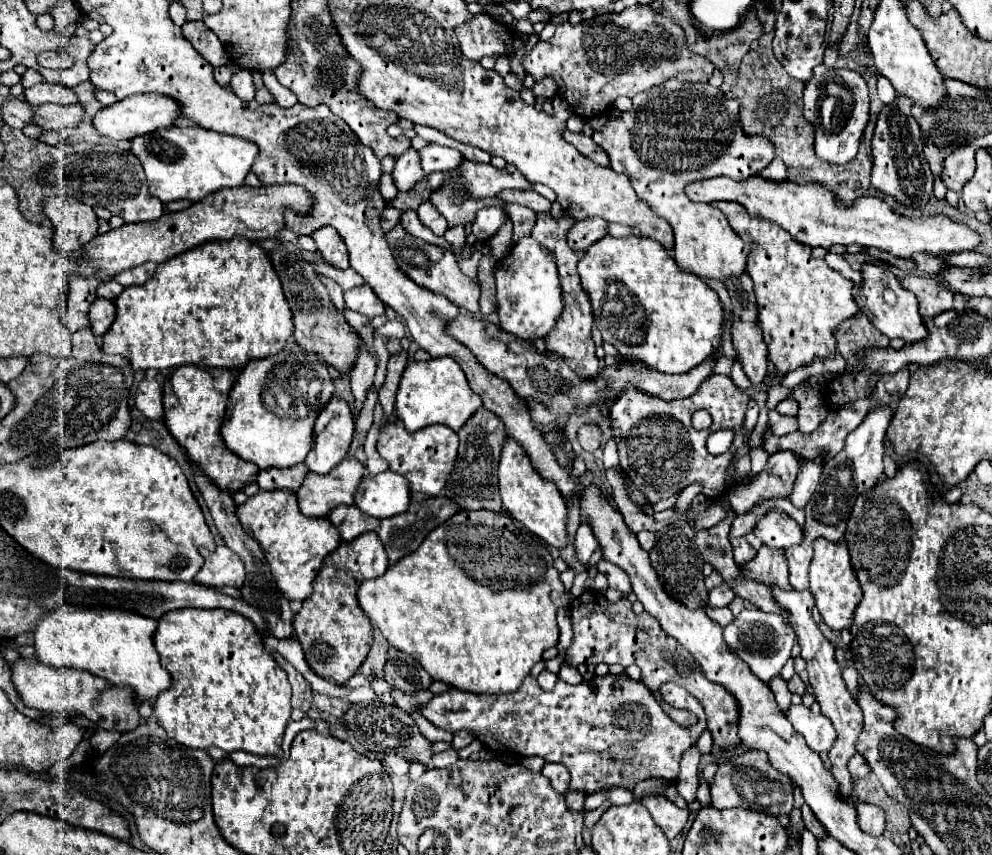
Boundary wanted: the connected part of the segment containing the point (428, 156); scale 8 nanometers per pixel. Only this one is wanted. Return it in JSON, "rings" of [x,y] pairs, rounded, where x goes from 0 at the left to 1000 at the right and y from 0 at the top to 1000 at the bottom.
{"rings":[[[430,168],[428,173],[424,173],[422,185],[424,185],[424,196],[428,199],[430,206],[434,204],[434,199],[439,199],[439,201],[441,199],[457,199],[467,187],[461,175],[443,171],[443,168]]]}

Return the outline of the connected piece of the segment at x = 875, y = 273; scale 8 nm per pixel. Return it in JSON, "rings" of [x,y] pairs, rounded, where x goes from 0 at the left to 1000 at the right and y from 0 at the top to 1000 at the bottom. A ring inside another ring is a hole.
{"rings":[[[870,306],[868,311],[868,335],[862,337],[860,342],[860,349],[866,358],[868,365],[872,365],[876,370],[876,374],[880,377],[880,381],[896,393],[896,395],[910,395],[912,400],[924,400],[924,398],[930,398],[934,393],[934,384],[930,379],[930,372],[924,363],[924,349],[918,346],[918,342],[914,337],[910,337],[904,327],[902,320],[898,320],[892,311],[888,309],[882,309],[882,306]],[[892,339],[898,339],[902,344],[902,356],[894,356],[892,353]]]}

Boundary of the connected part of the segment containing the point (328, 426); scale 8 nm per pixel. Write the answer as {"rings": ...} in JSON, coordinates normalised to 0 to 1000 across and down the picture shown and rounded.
{"rings":[[[336,463],[318,494],[318,522],[307,543],[318,554],[334,552],[348,533],[356,515],[358,491],[348,468]]]}

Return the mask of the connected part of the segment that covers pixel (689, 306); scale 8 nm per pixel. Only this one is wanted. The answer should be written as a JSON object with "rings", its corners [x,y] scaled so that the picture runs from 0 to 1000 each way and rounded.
{"rings":[[[610,276],[610,281],[600,283],[590,295],[582,309],[582,318],[596,349],[600,381],[606,386],[608,398],[618,402],[628,419],[648,421],[654,430],[670,437],[691,437],[725,412],[733,367],[723,342],[717,339],[705,323],[686,316],[680,302],[676,302],[664,283],[650,276]]]}

